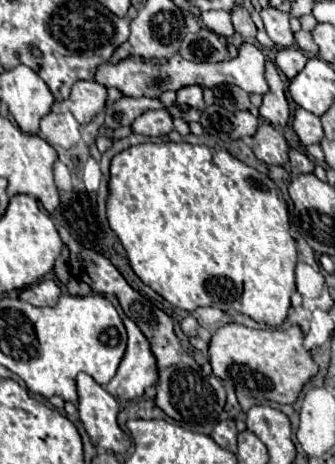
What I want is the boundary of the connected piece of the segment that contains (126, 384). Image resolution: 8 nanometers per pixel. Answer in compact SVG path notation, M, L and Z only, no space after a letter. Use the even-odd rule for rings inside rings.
M123 319L129 335L127 353L115 373L115 377L109 381L107 391L117 401L131 401L135 397L141 397L147 387L155 385L159 381L159 369L157 359L151 351L151 345L143 331L137 327L135 321Z

